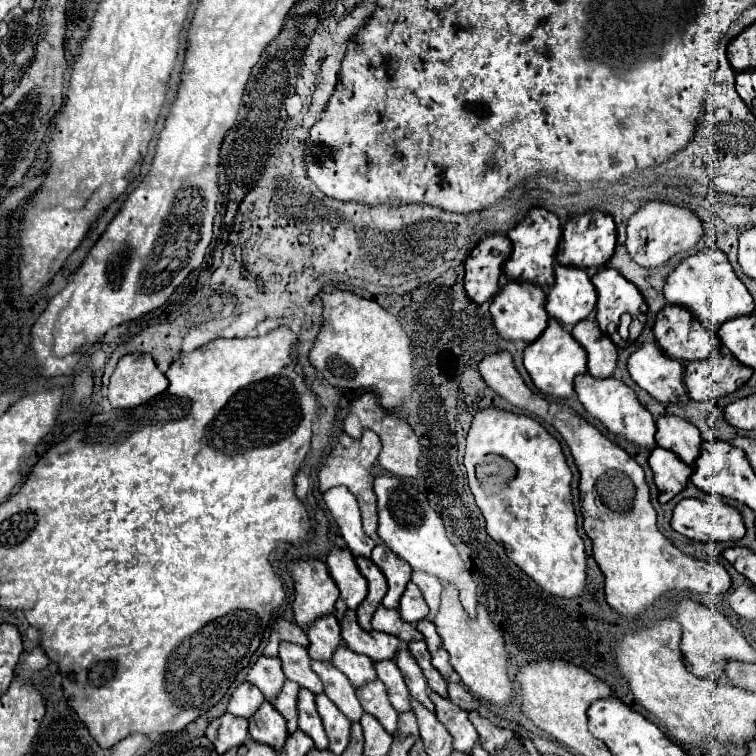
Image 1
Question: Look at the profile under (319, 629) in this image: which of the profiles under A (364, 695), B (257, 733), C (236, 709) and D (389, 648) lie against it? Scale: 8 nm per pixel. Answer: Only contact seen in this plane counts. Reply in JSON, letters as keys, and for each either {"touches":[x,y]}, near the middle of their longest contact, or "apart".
{"A":"apart","B":"apart","C":"apart","D":{"touches":[341,633]}}

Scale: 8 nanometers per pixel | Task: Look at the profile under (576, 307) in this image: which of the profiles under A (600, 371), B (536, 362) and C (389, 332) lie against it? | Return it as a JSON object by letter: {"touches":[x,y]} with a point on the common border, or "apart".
{"A":{"touches":[581,321]},"B":{"touches":[560,323]},"C":"apart"}

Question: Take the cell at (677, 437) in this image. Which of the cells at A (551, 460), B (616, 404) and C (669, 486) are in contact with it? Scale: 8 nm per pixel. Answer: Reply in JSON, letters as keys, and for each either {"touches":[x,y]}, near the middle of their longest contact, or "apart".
{"A":"apart","B":{"touches":[655,433]},"C":{"touches":[676,455]}}

